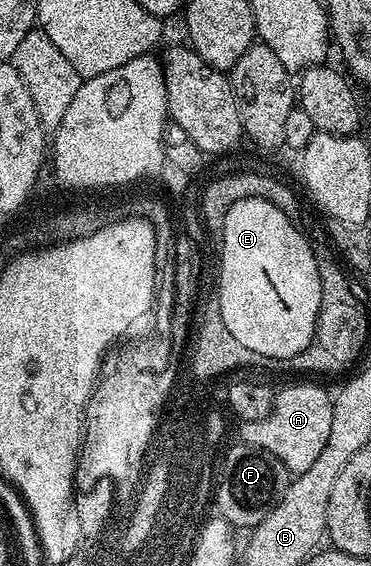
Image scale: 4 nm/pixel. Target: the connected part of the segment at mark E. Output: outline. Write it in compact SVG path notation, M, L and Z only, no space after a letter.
M244 198L240 202L236 202L228 210L228 214L224 218L224 226L220 233L220 263L218 268L218 316L221 327L228 330L228 334L233 334L243 346L248 346L248 350L256 350L256 354L260 354L264 358L268 358L272 362L289 362L293 356L303 352L312 342L314 331L316 330L316 322L320 314L320 274L318 273L319 257L314 256L314 252L310 249L308 241L302 237L302 232L298 229L299 225L291 220L285 207L277 208L272 206L272 202L264 202L264 198Z

